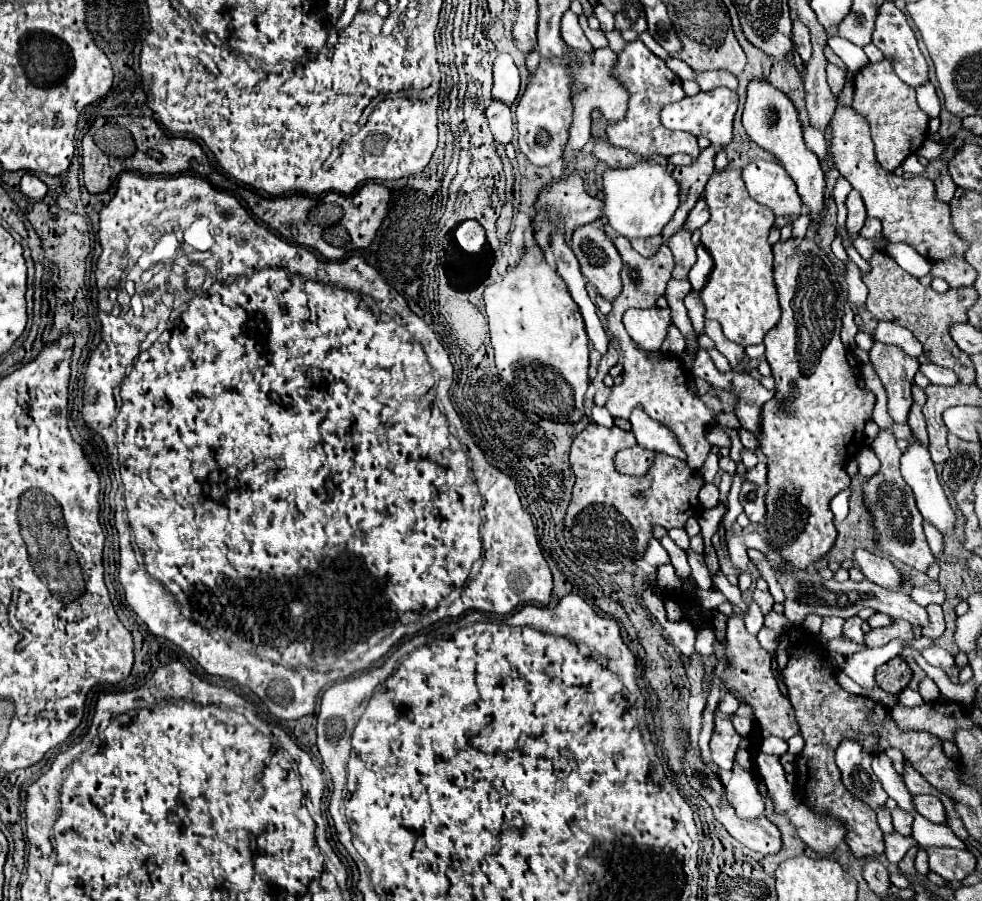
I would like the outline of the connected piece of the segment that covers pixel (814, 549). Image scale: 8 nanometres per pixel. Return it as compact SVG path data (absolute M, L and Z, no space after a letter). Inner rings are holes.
M790 238L788 242L778 242L774 248L774 280L776 280L776 288L778 288L778 298L780 298L780 306L782 306L782 318L778 322L776 328L772 328L766 338L764 338L764 344L766 344L766 360L768 364L772 366L772 372L774 372L774 380L776 380L776 394L774 398L764 406L762 410L762 434L758 436L760 440L760 450L762 454L768 458L768 494L766 494L766 506L768 506L768 514L766 514L766 524L768 524L768 542L772 544L772 548L776 552L780 552L780 556L796 566L796 568L810 568L818 558L822 558L834 544L836 540L836 528L834 528L834 516L832 516L832 510L830 510L830 500L842 492L844 488L850 486L850 476L846 474L844 466L850 458L854 458L858 454L858 450L862 448L864 444L864 424L870 420L872 416L872 410L874 410L874 404L876 404L876 398L870 390L866 390L864 386L858 386L858 380L860 380L860 372L858 370L852 370L850 362L848 362L848 348L842 344L840 340L840 328L842 328L842 316L844 316L844 300L842 300L842 286L840 286L840 278L838 278L838 272L834 270L834 264L832 260L816 246L814 240L810 238L802 238L802 240L794 240Z

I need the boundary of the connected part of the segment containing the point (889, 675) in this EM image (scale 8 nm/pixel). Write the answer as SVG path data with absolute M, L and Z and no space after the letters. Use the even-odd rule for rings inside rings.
M902 656L888 660L876 668L876 684L888 694L900 694L912 678L912 670Z

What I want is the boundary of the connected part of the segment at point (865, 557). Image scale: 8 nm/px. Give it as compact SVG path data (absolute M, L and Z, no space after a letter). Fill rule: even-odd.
M858 548L854 552L854 560L860 564L860 570L864 572L864 576L888 590L898 590L902 584L902 574L898 572L898 568L886 558L886 556L878 556L872 554L868 550Z

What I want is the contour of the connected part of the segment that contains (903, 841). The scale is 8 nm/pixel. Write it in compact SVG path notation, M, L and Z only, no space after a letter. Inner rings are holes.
M884 834L884 846L886 846L886 856L890 862L898 862L902 856L905 856L910 846L916 840L912 837L900 836L900 834Z

